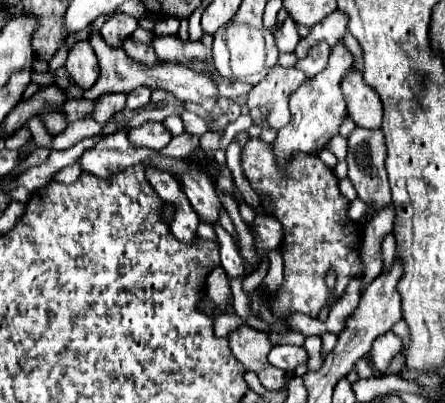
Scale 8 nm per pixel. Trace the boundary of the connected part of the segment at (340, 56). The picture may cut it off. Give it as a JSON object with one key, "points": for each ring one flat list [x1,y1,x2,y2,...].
{"points":[[343,43,335,45,329,55,327,69,319,73,315,79,311,77,307,83,303,83,295,93,289,97,289,109,291,109,291,121,283,129,277,131,277,139,273,141,273,153,275,153,275,163,283,171,285,165,289,163,287,159,293,157,293,153,305,153,305,155,317,155,319,151,325,149,329,139,339,133,339,127,347,115,345,111,345,101,341,93,341,77,353,69,353,55,347,51]]}

